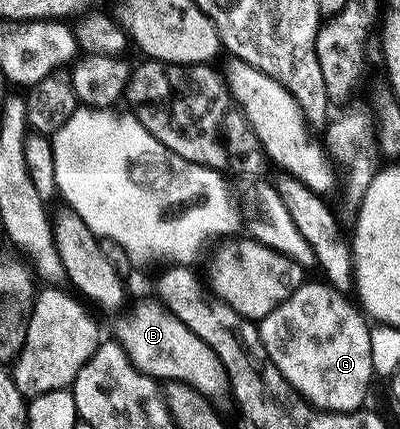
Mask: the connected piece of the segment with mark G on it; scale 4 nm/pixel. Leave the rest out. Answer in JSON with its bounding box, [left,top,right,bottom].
[259,281,373,413]

